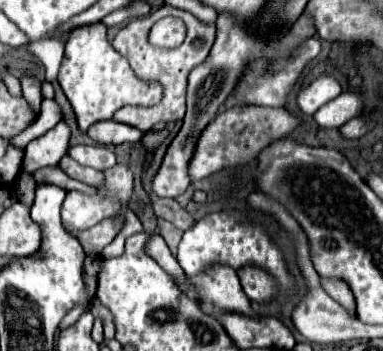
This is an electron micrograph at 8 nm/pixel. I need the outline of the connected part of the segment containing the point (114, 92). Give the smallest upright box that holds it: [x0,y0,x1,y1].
[58,23,162,133]

